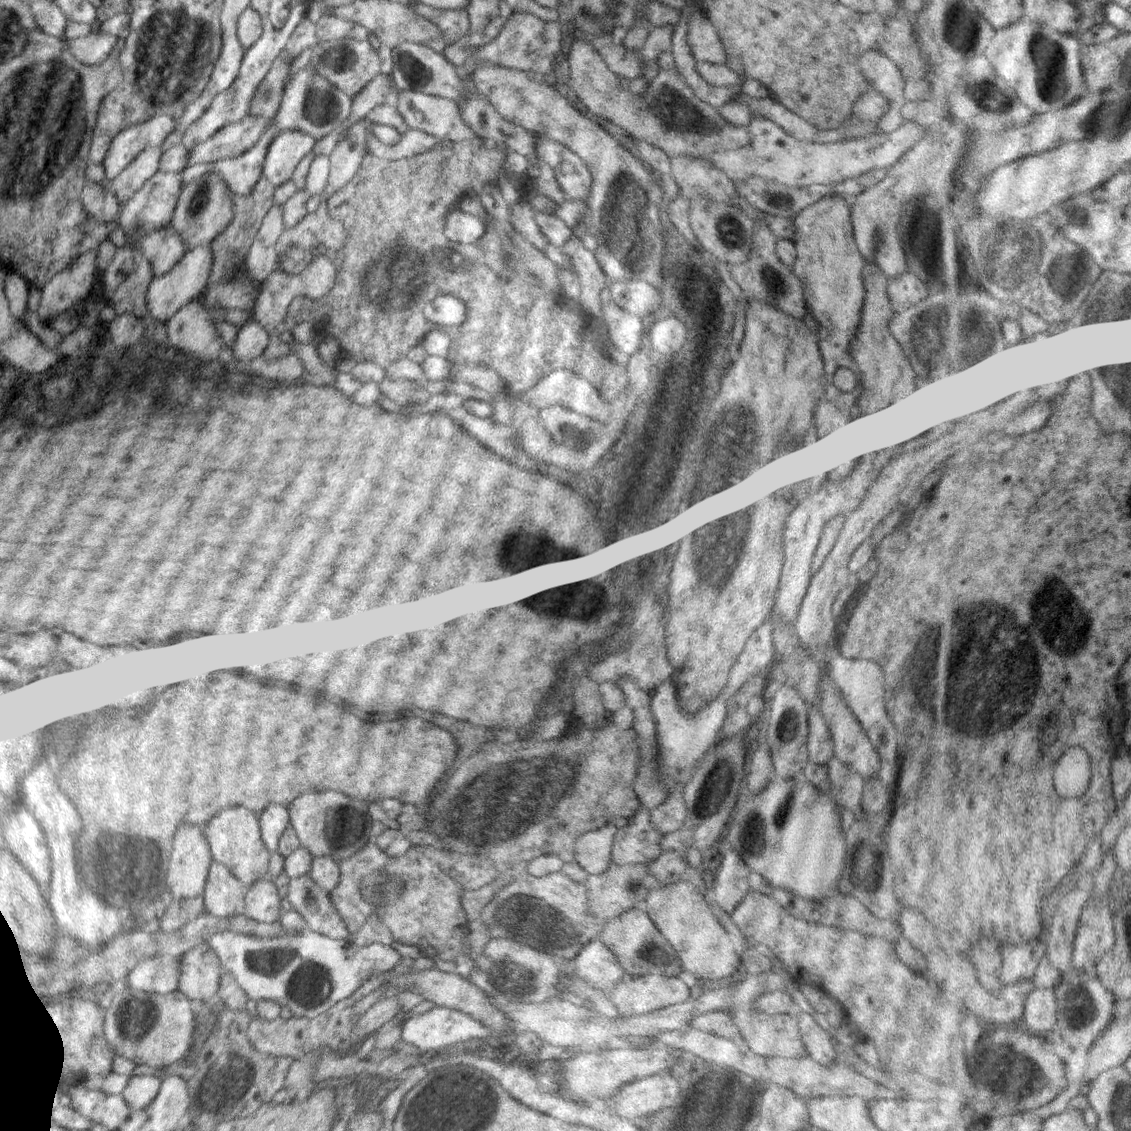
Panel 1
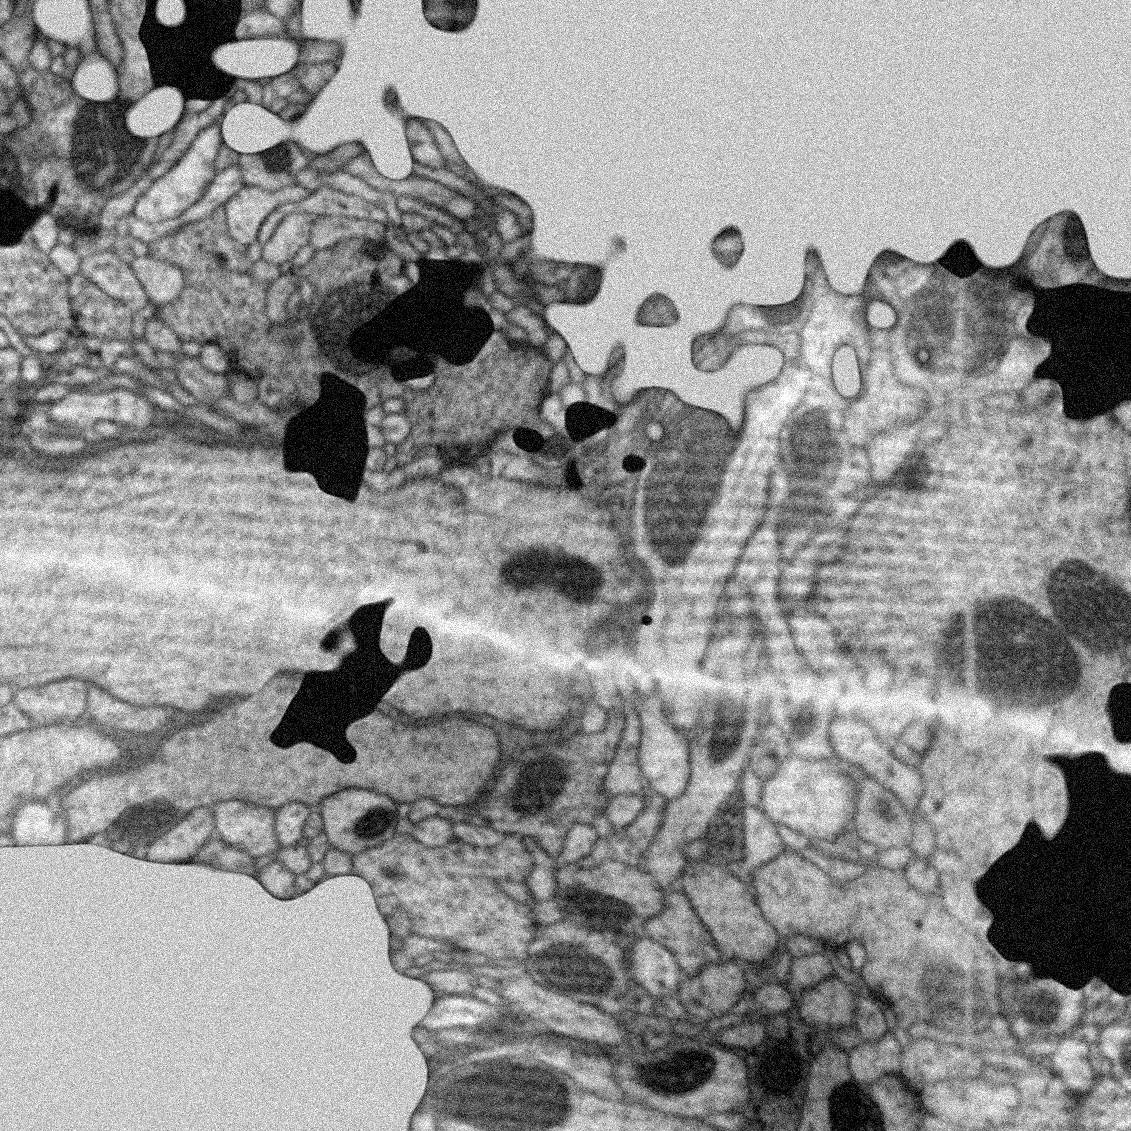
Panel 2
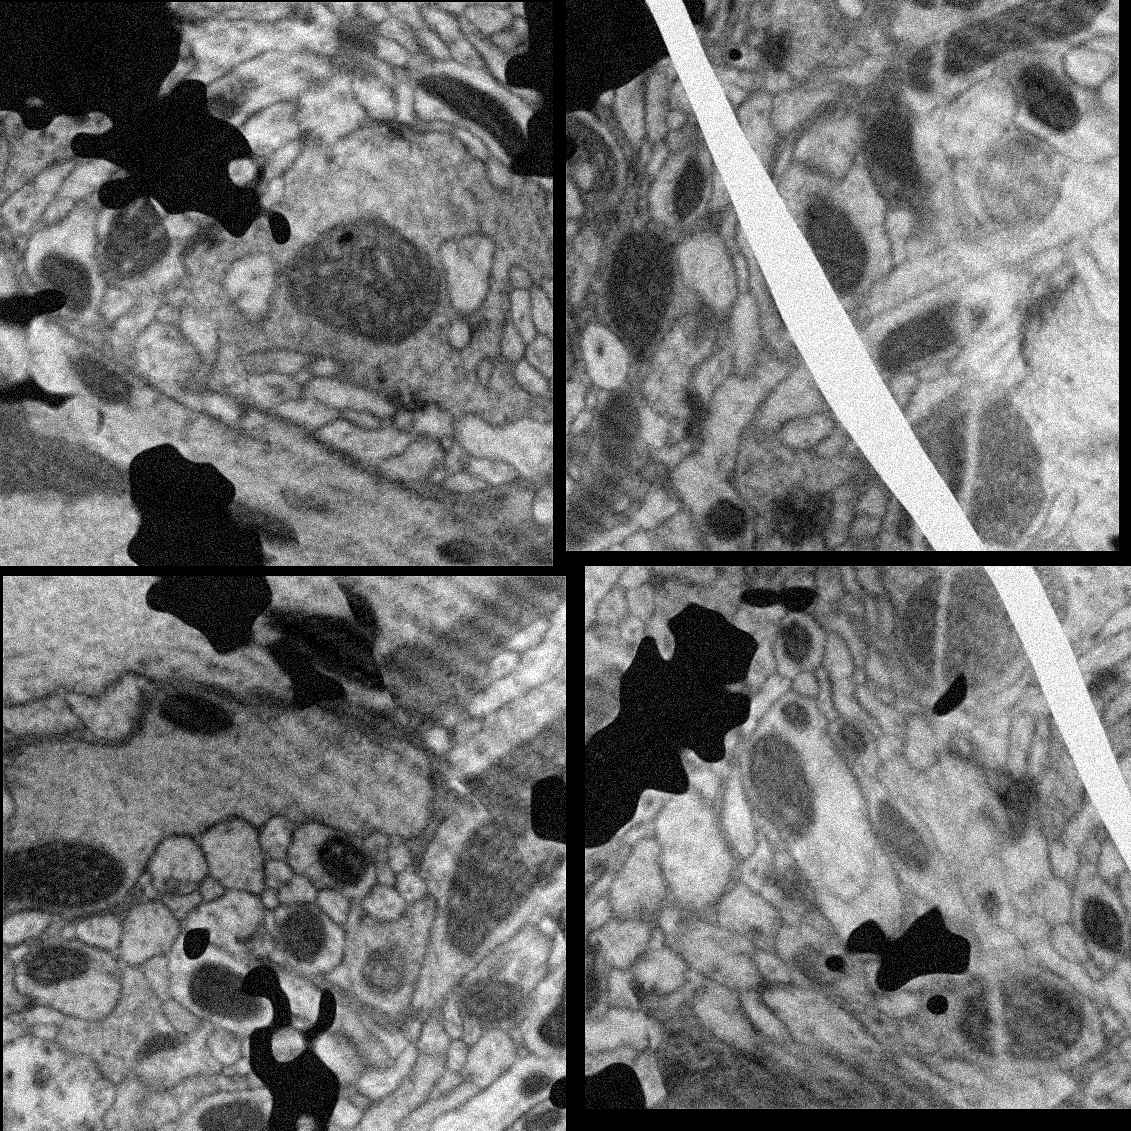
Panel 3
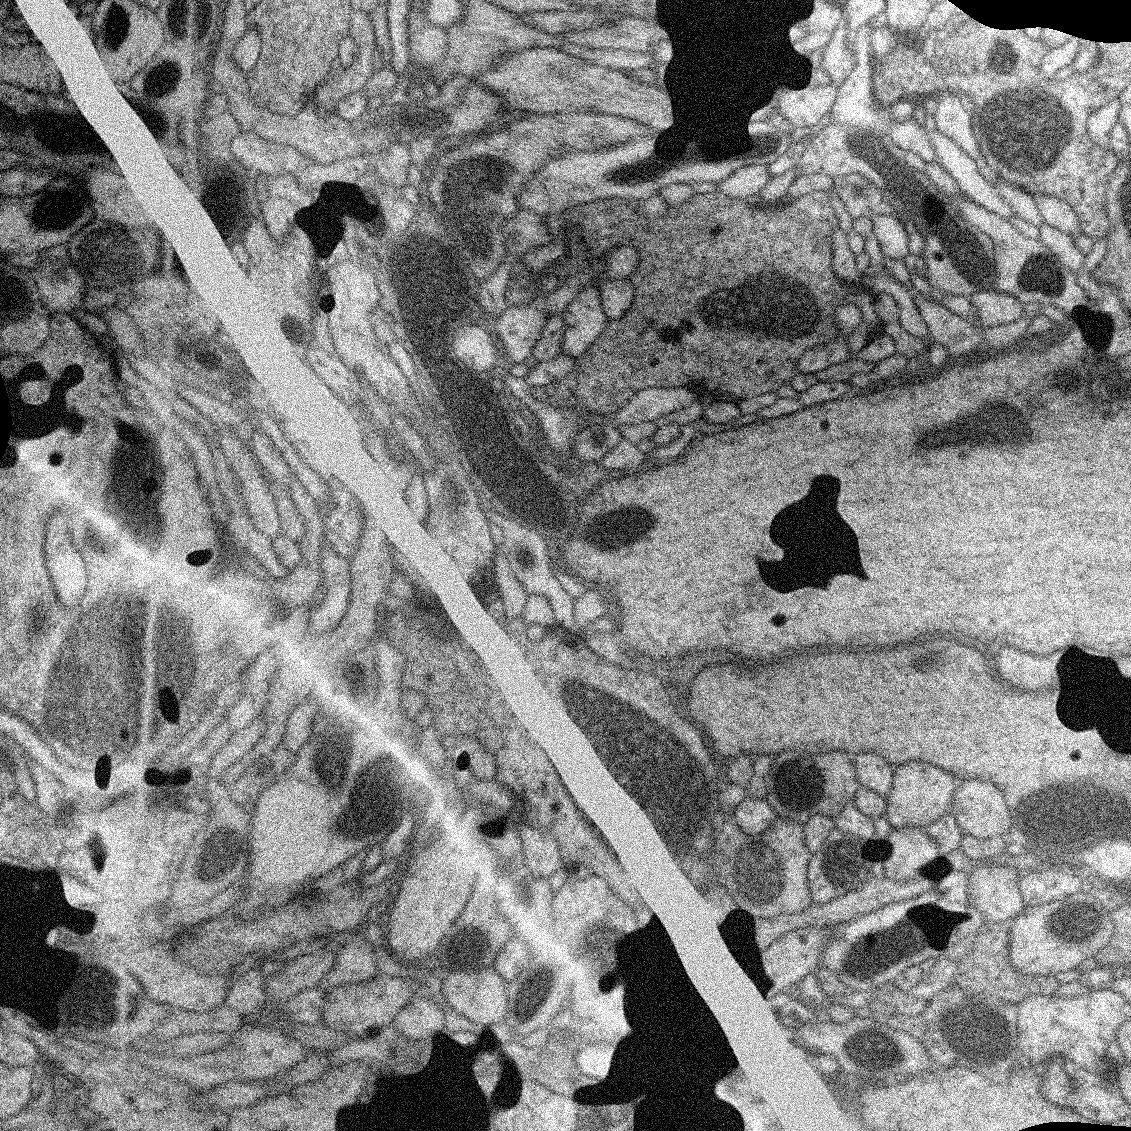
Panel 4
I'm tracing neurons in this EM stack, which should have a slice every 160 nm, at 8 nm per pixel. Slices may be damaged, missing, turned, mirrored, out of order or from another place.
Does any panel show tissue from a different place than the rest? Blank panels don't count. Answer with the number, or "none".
none

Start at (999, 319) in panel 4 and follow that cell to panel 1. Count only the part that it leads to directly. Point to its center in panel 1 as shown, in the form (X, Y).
(166, 251)

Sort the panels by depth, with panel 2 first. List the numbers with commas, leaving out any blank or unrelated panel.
2, 1, 4, 3

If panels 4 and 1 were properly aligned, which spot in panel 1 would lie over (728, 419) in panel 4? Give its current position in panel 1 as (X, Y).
(401, 390)

